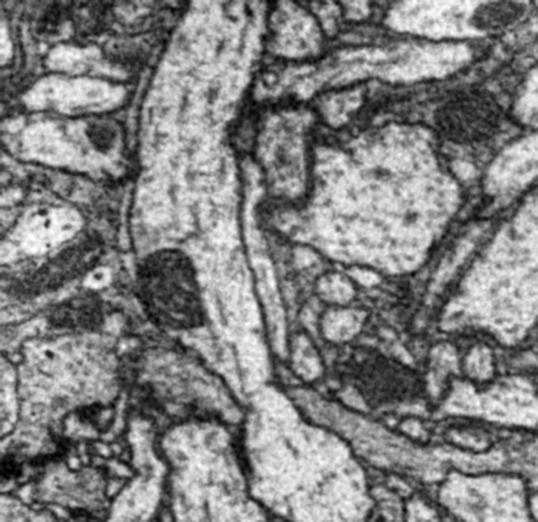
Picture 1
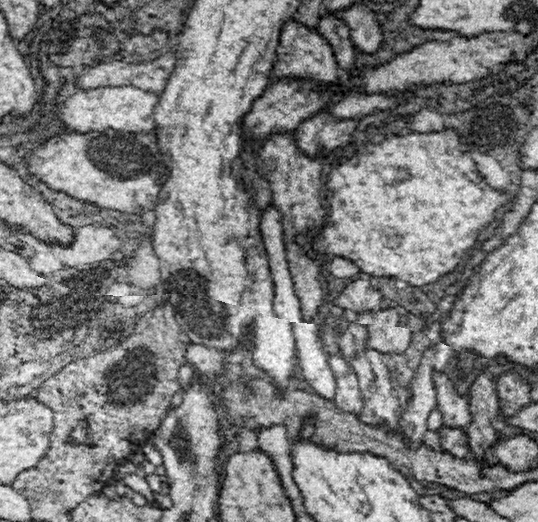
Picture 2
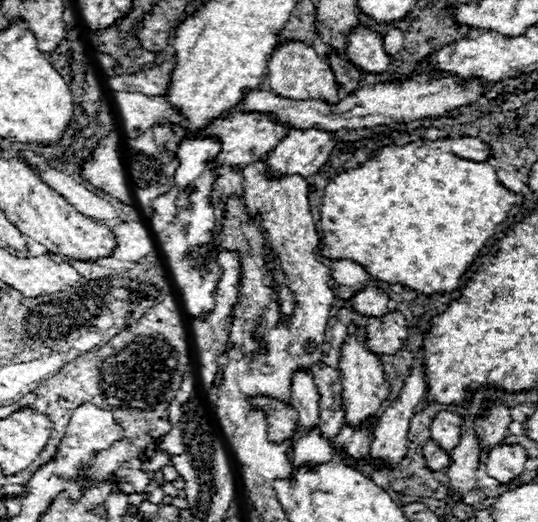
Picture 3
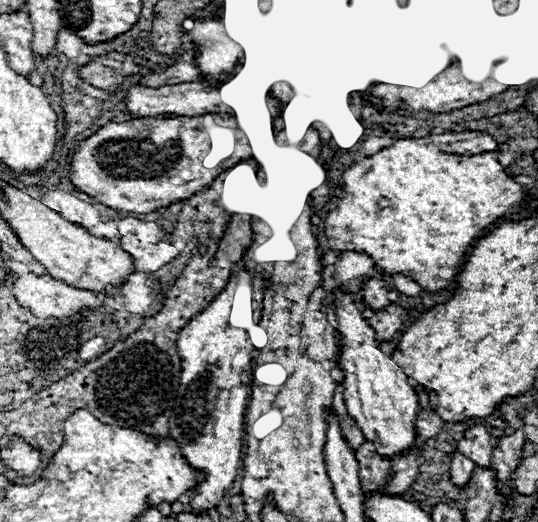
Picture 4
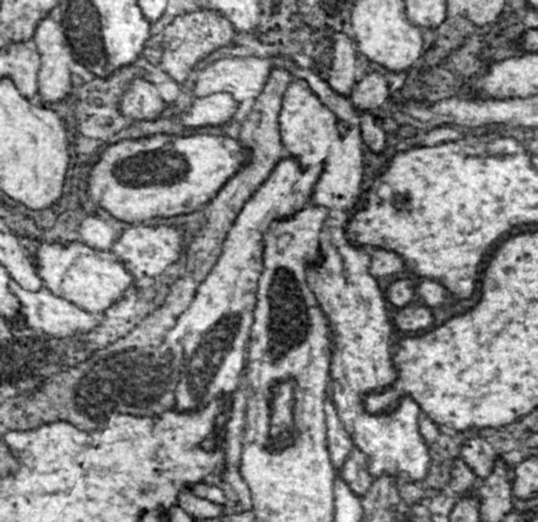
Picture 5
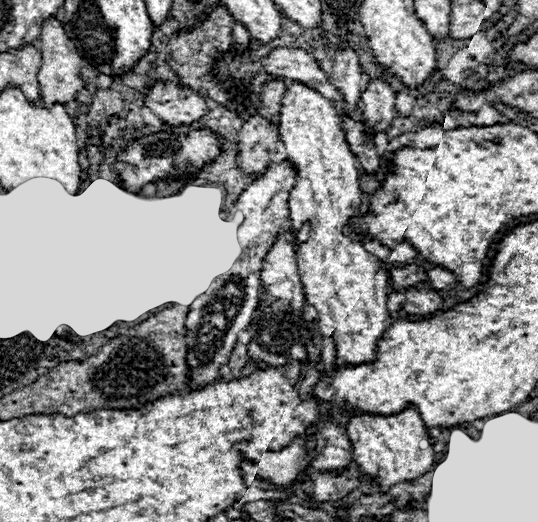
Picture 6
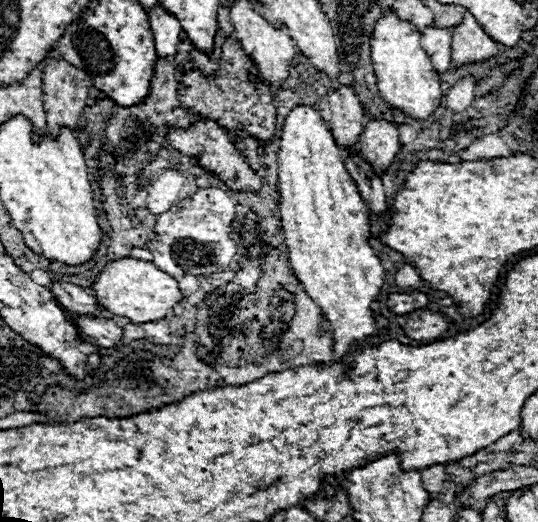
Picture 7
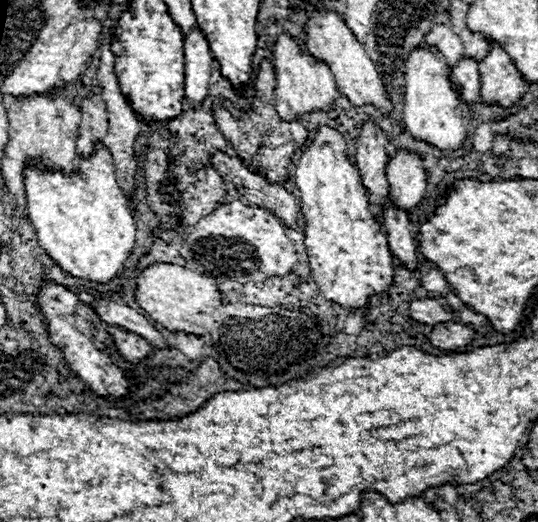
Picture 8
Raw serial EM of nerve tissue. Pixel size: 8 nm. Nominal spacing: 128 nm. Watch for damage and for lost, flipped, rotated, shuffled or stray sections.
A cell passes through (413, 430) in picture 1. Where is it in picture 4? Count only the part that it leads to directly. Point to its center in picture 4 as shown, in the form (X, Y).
(461, 468)

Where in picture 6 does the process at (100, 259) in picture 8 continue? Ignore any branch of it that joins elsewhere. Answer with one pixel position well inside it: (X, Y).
(34, 151)

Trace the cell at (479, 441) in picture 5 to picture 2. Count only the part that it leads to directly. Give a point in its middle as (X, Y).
(456, 412)

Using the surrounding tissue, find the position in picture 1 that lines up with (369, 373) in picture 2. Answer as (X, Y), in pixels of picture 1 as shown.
(331, 364)

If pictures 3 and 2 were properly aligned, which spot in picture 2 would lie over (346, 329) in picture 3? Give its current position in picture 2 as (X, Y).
(357, 329)

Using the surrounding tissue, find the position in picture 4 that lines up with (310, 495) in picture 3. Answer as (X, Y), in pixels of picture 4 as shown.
(343, 493)

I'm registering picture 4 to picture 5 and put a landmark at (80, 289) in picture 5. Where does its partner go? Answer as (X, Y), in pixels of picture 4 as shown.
(98, 286)

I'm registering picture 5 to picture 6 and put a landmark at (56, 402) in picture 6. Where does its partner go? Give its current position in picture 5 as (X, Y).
(49, 419)

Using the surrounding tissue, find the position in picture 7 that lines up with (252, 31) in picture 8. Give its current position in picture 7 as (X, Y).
(222, 30)

